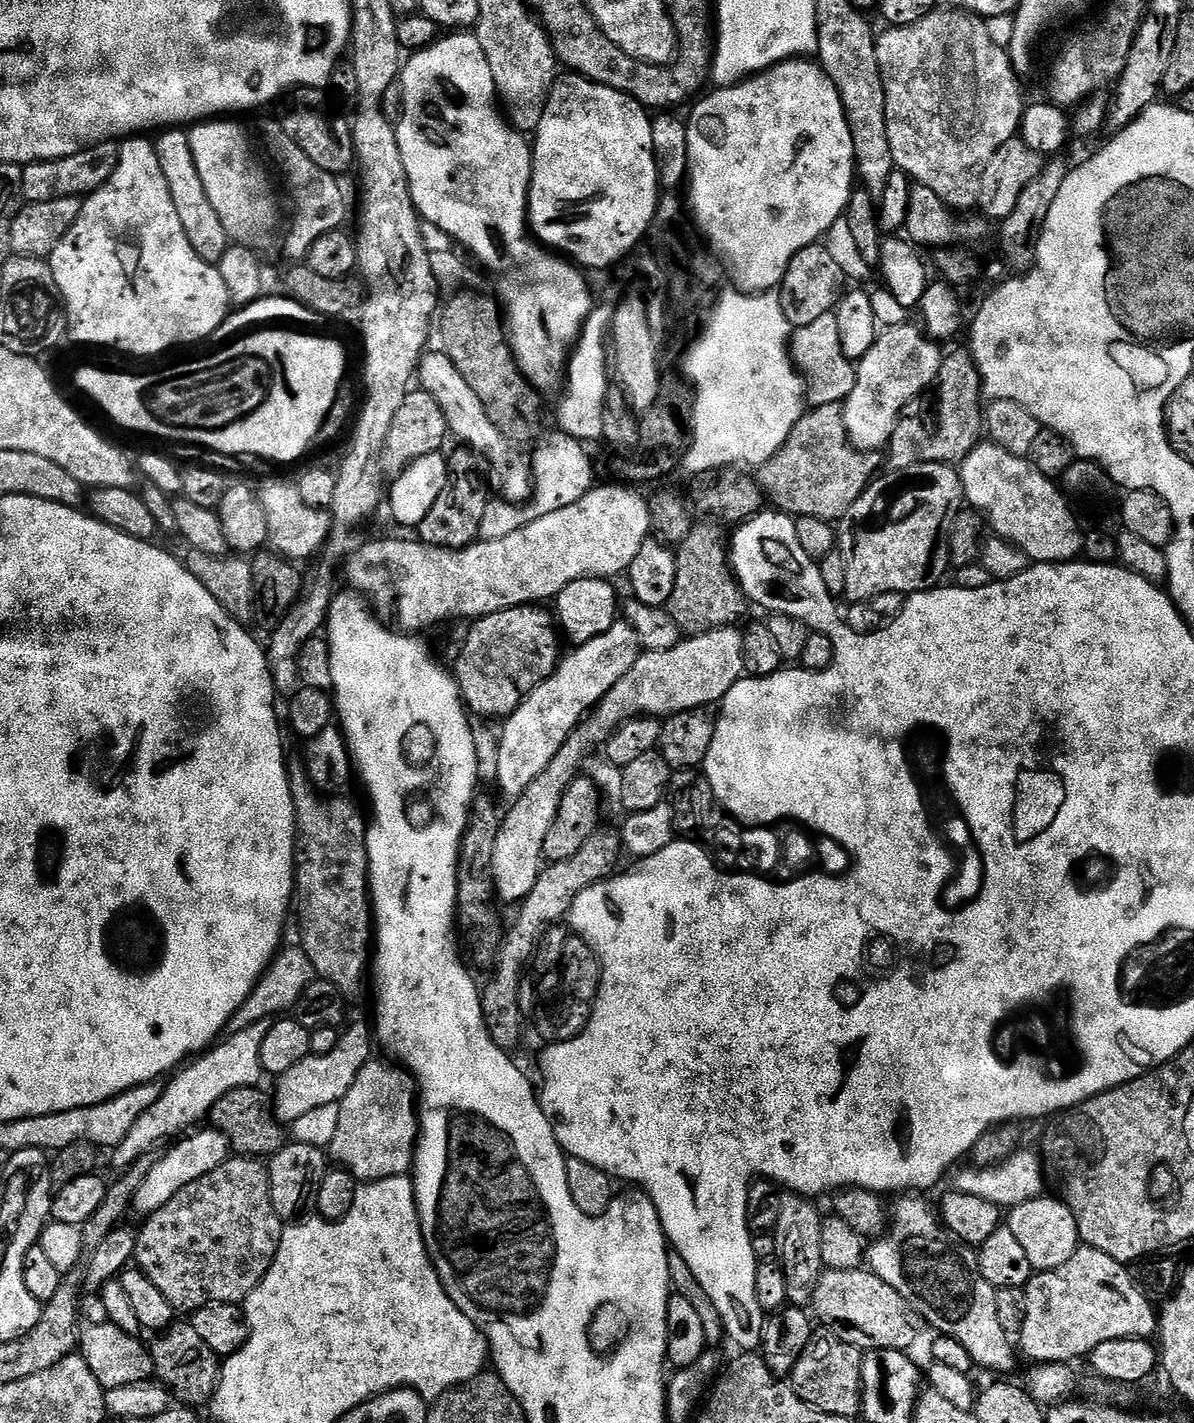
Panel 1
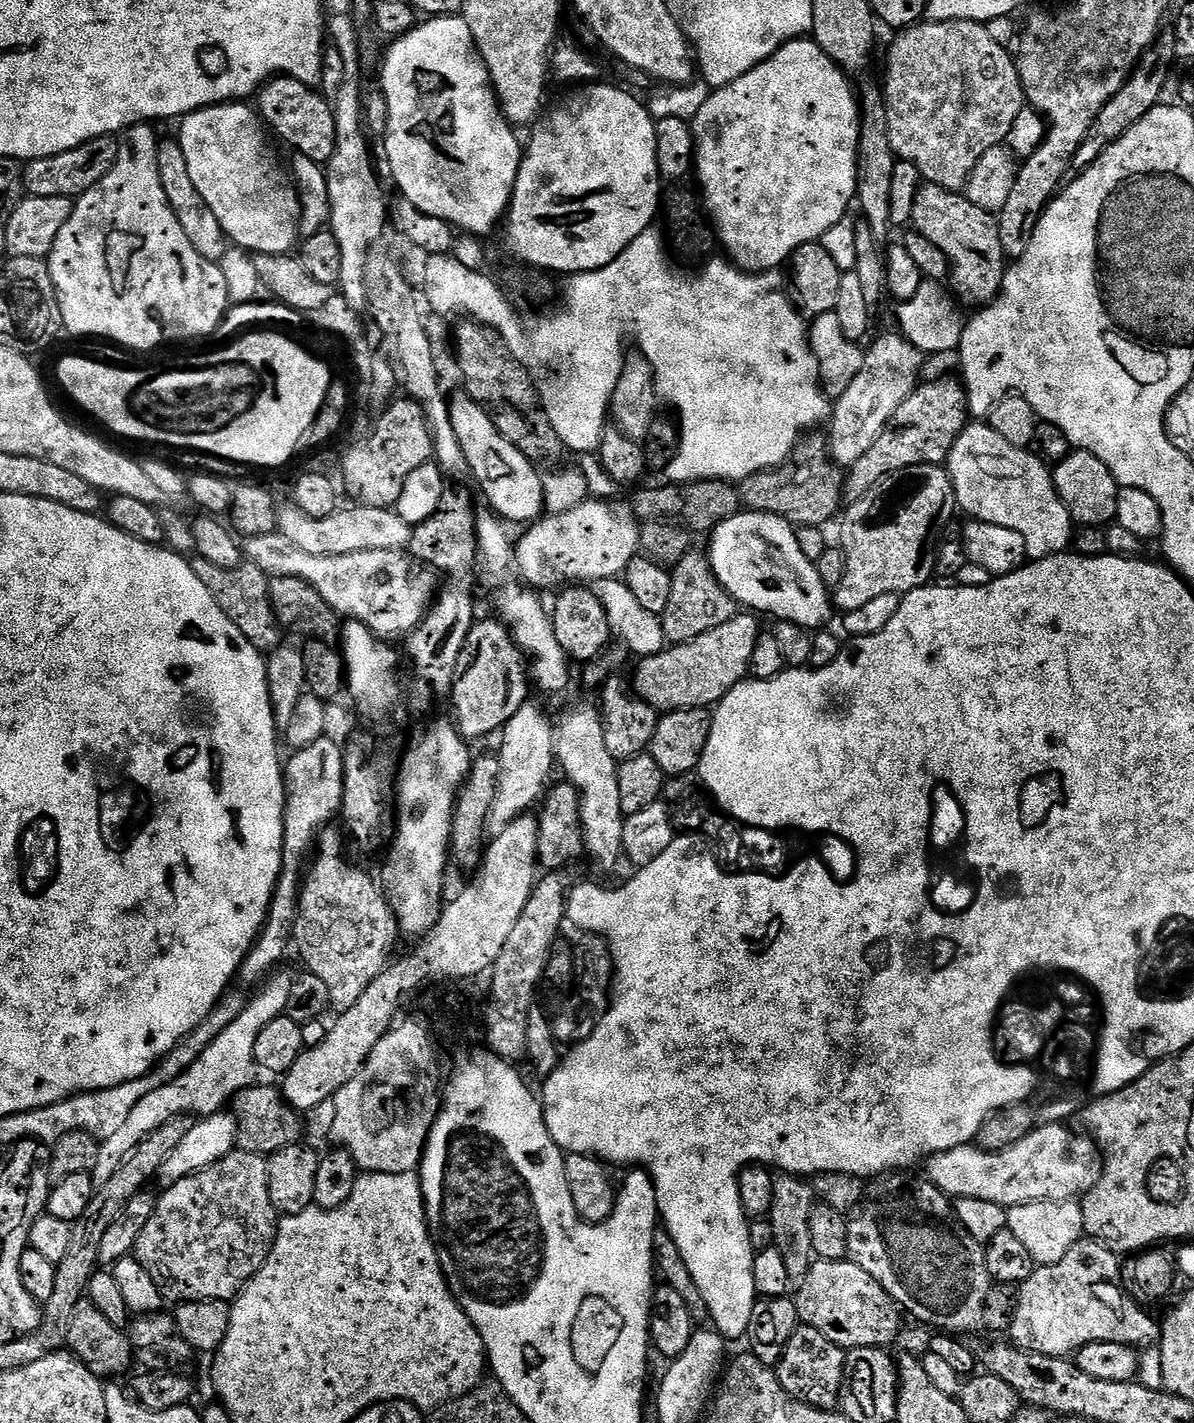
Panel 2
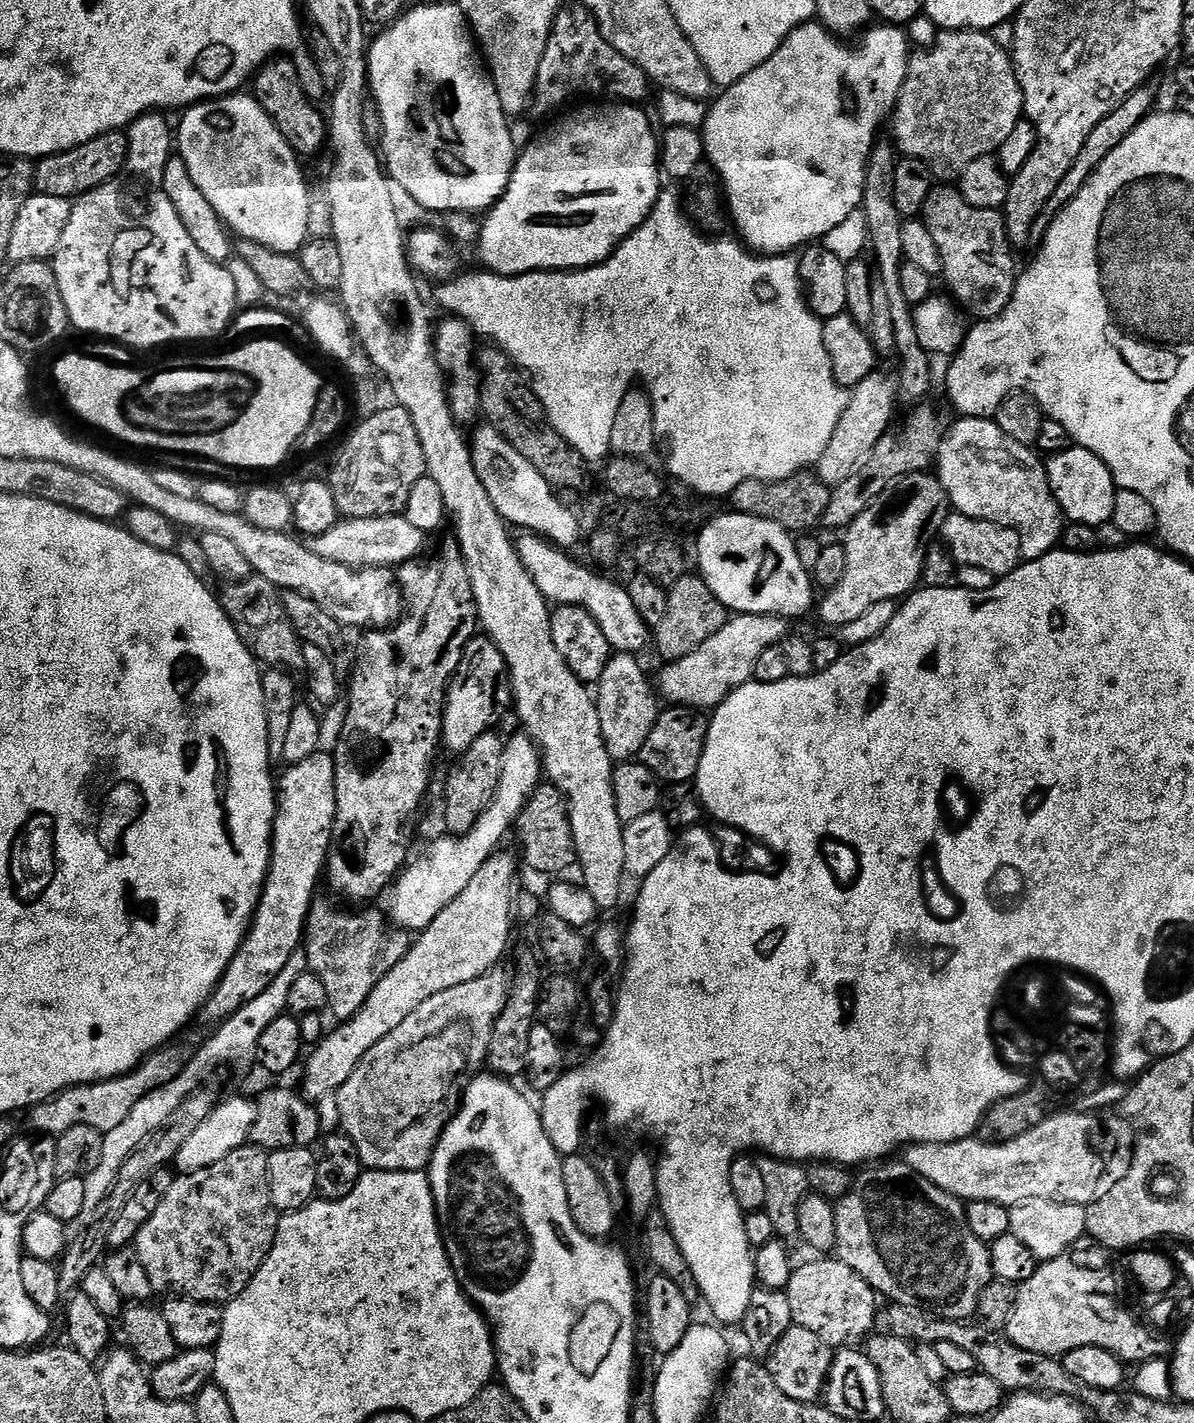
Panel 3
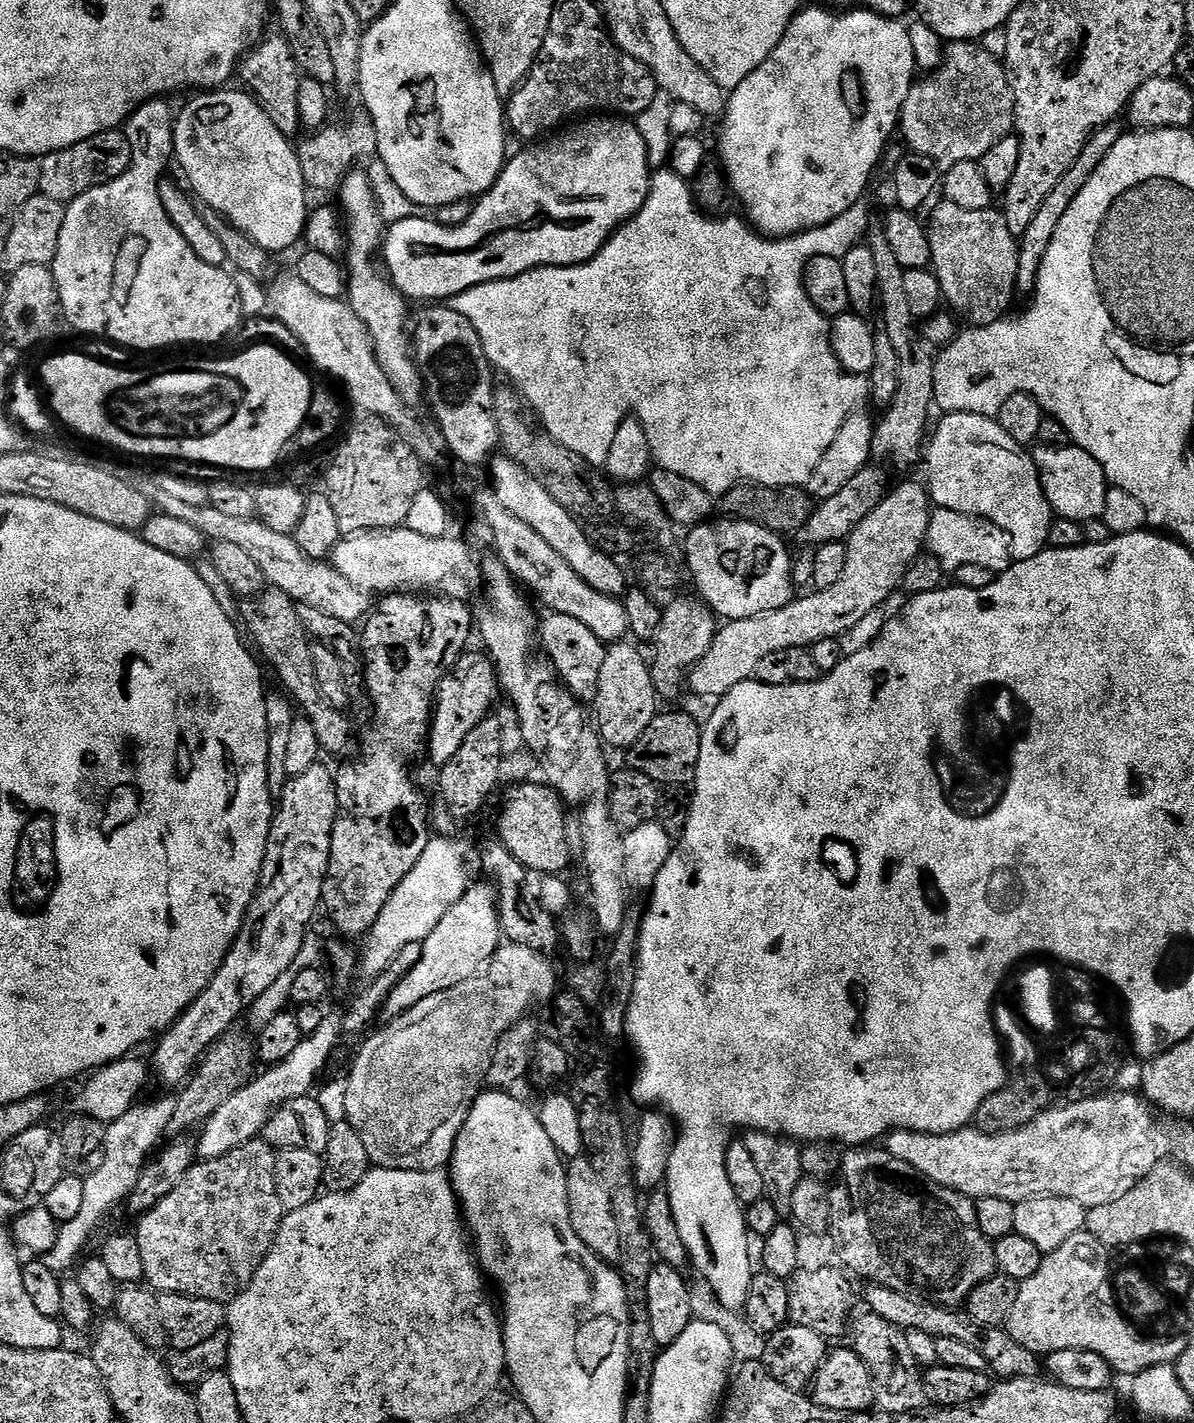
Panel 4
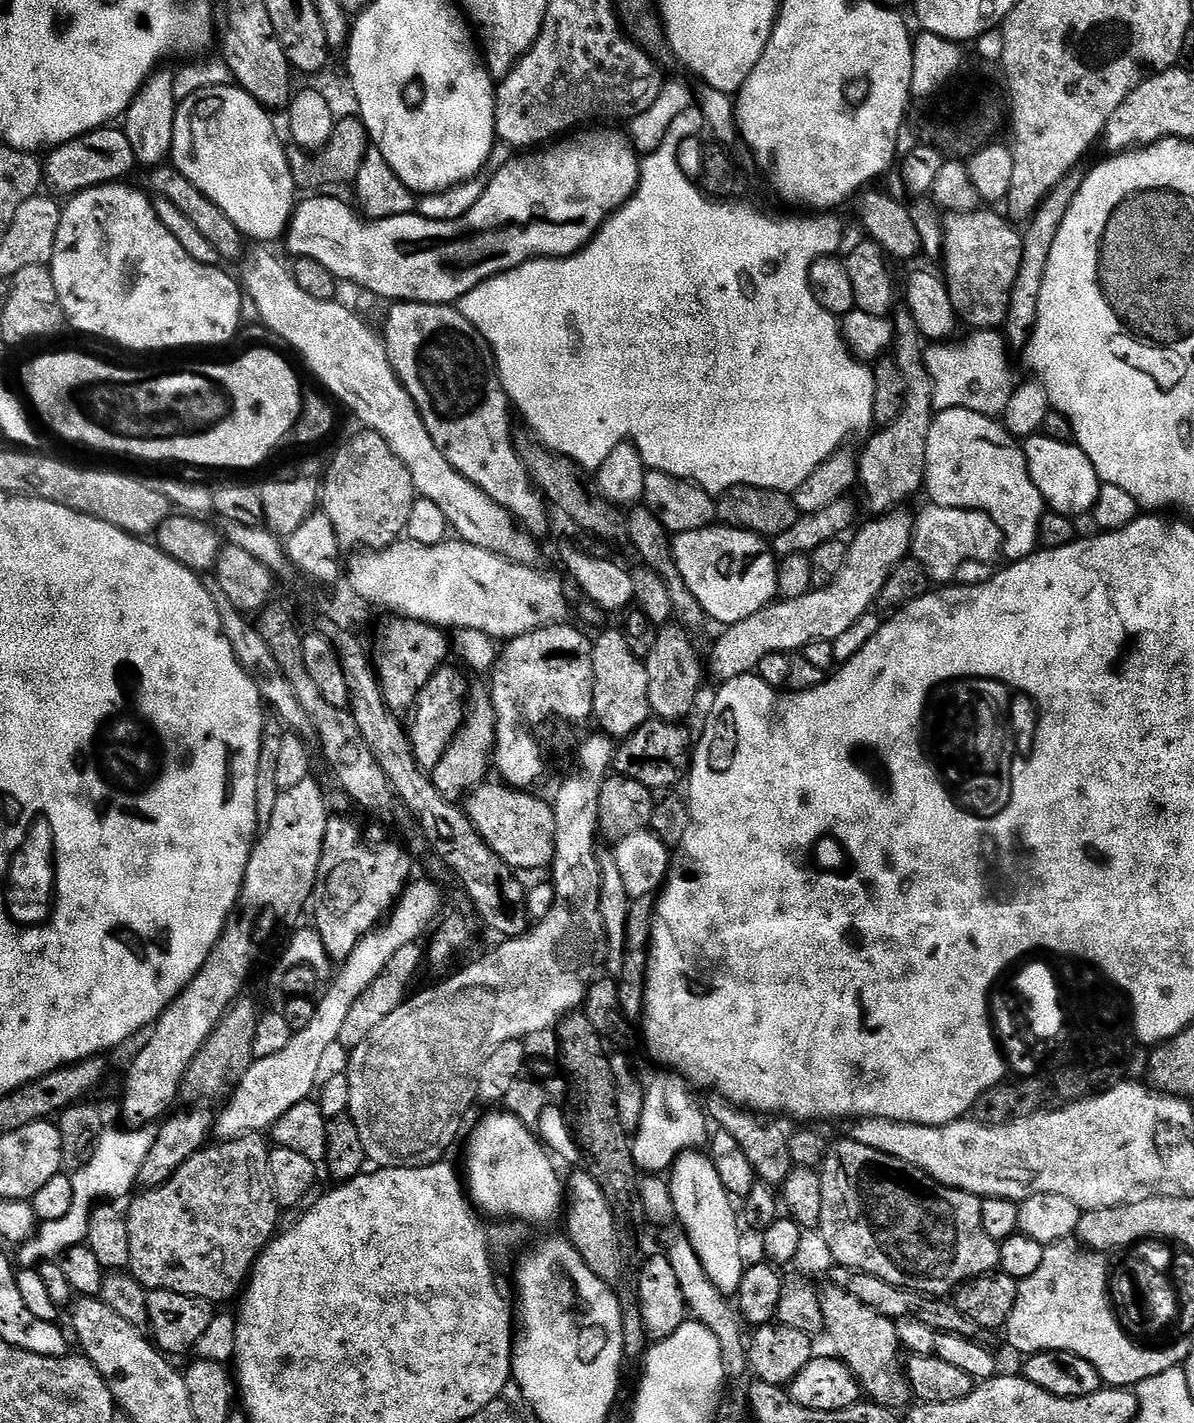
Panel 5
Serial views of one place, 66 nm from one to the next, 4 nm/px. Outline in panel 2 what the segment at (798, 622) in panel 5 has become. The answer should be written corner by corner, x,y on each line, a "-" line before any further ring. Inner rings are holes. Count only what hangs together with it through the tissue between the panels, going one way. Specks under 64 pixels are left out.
923,464
922,466
910,466
901,472
894,472
892,475
878,485
874,490
870,490
870,494
866,494
860,500
851,501
847,505
844,516
844,541
842,547
846,554
846,574
842,578
842,582
834,589
834,604
841,613
849,612
850,610
859,610
865,602
871,602
874,598
879,598
882,594
894,594
900,596
906,592
913,592
915,588
925,587
929,583
928,579
933,579
936,576
936,554
938,551
937,541
932,541
944,527
952,520
952,515
957,515
958,505
956,495
954,494
954,486
952,480
948,477
947,467
939,464
-
737,614
730,622
706,630
706,634
690,642
672,644
658,654
643,657
636,668
636,695
661,714
687,708
711,709
719,704
727,692
743,684
749,675
754,648
762,635
755,619
759,620
752,614

